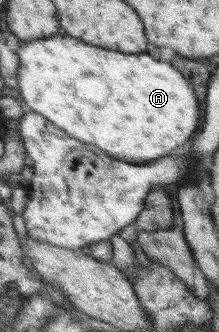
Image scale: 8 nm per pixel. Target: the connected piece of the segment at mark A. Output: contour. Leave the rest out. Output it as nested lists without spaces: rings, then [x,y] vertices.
[[[67,34],[21,41],[18,85],[22,103],[29,110],[42,114],[68,135],[106,151],[107,155],[126,162],[156,160],[173,148],[191,140],[199,122],[199,103],[189,82],[167,62],[157,62],[149,54],[125,54],[85,44]]]

